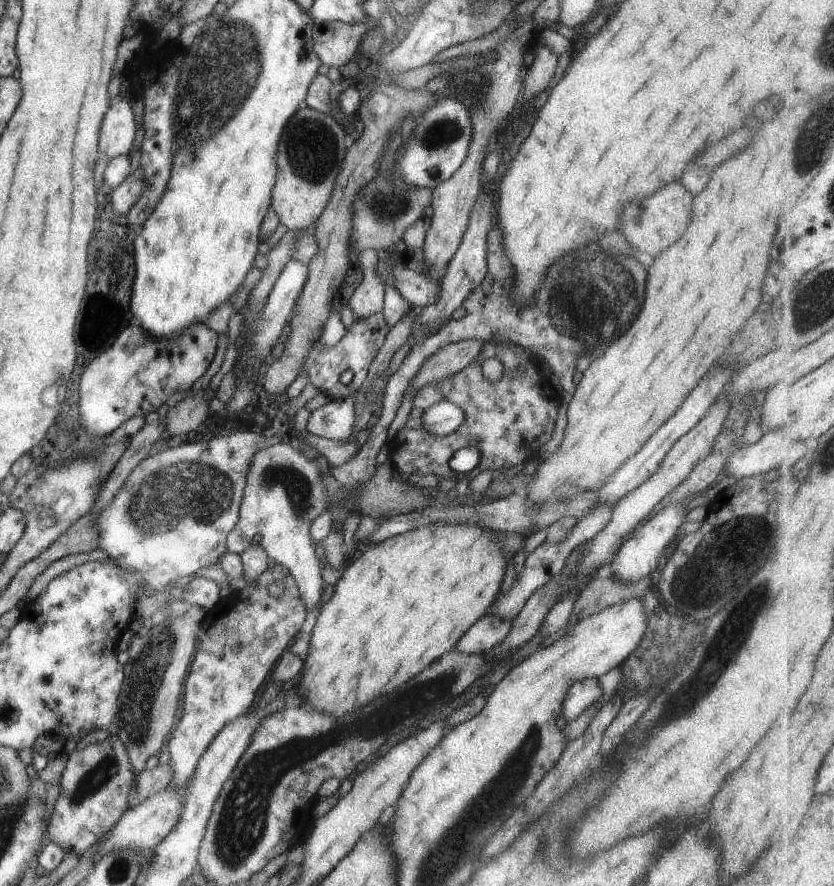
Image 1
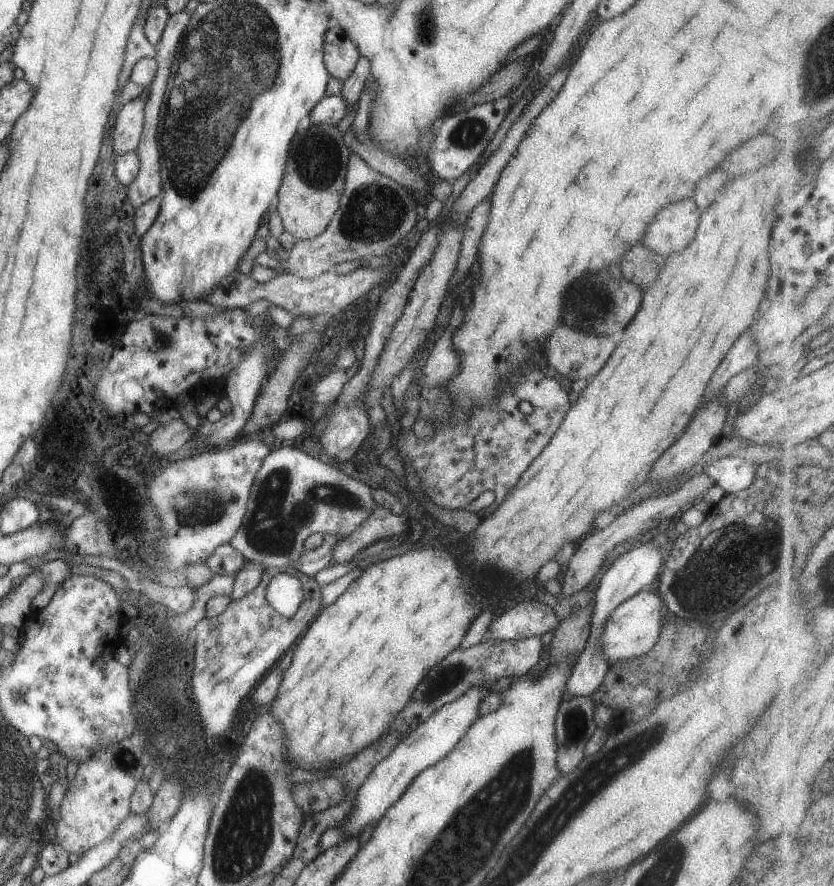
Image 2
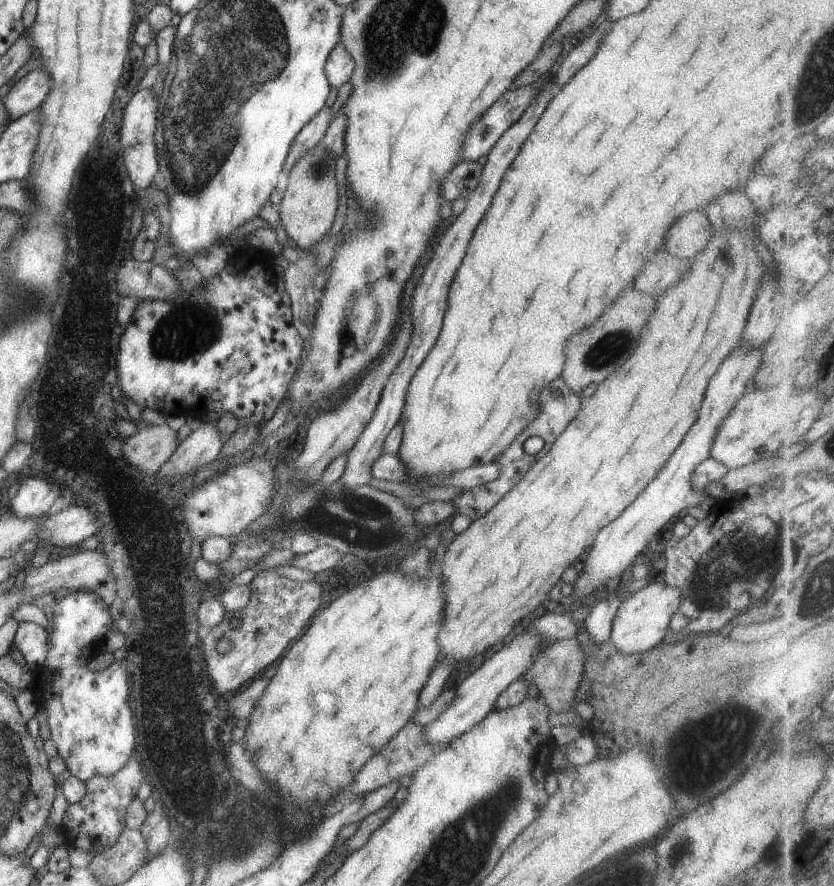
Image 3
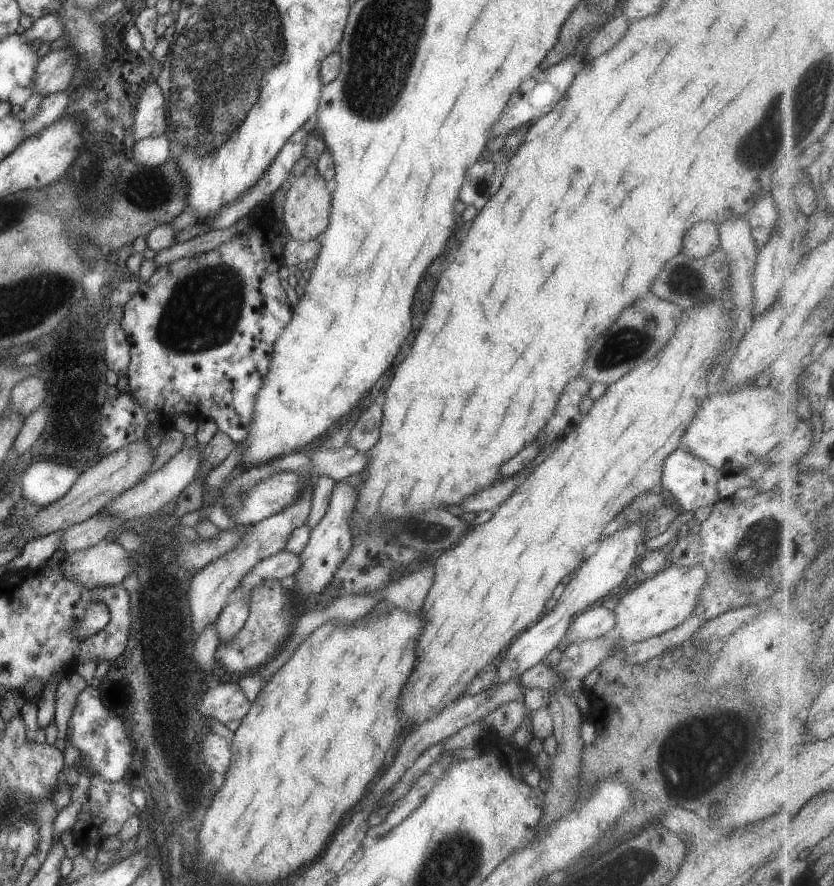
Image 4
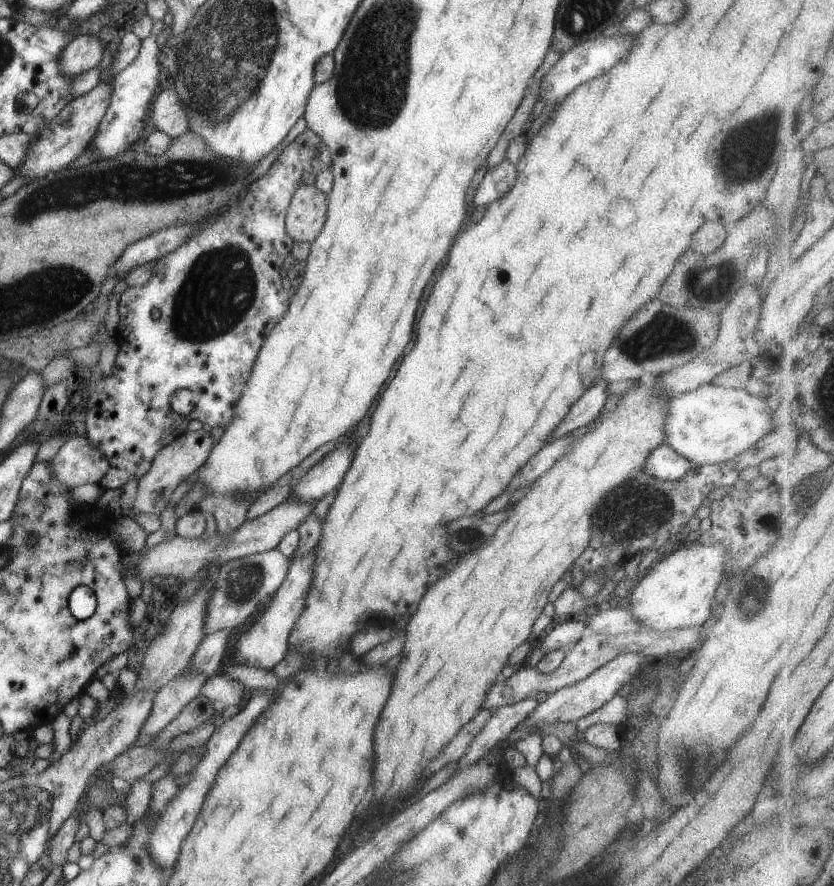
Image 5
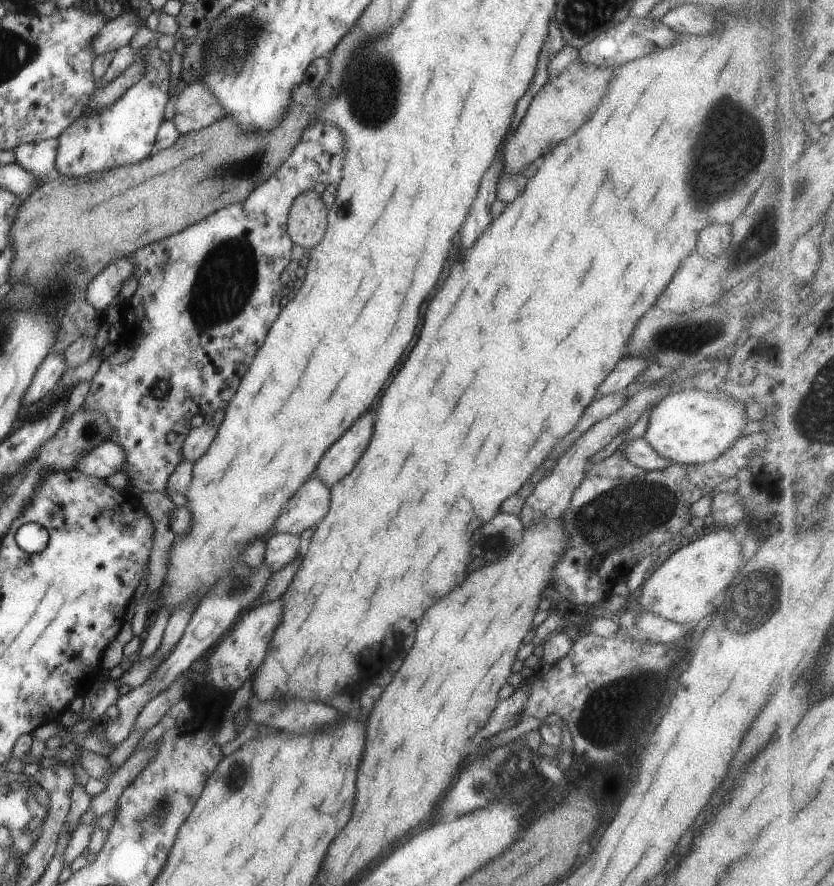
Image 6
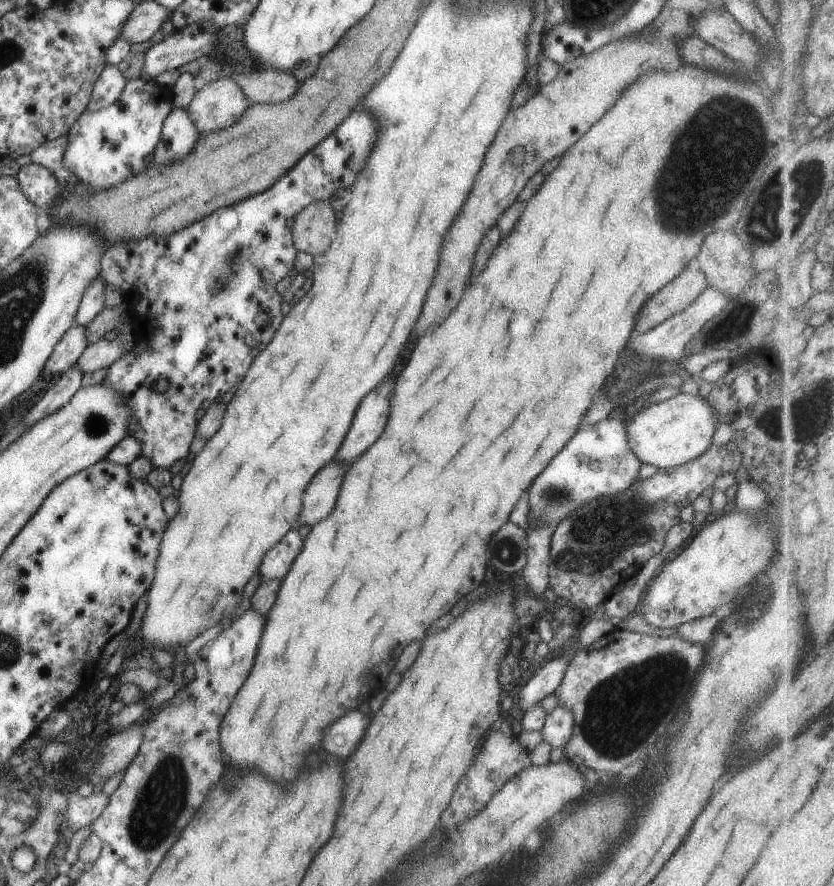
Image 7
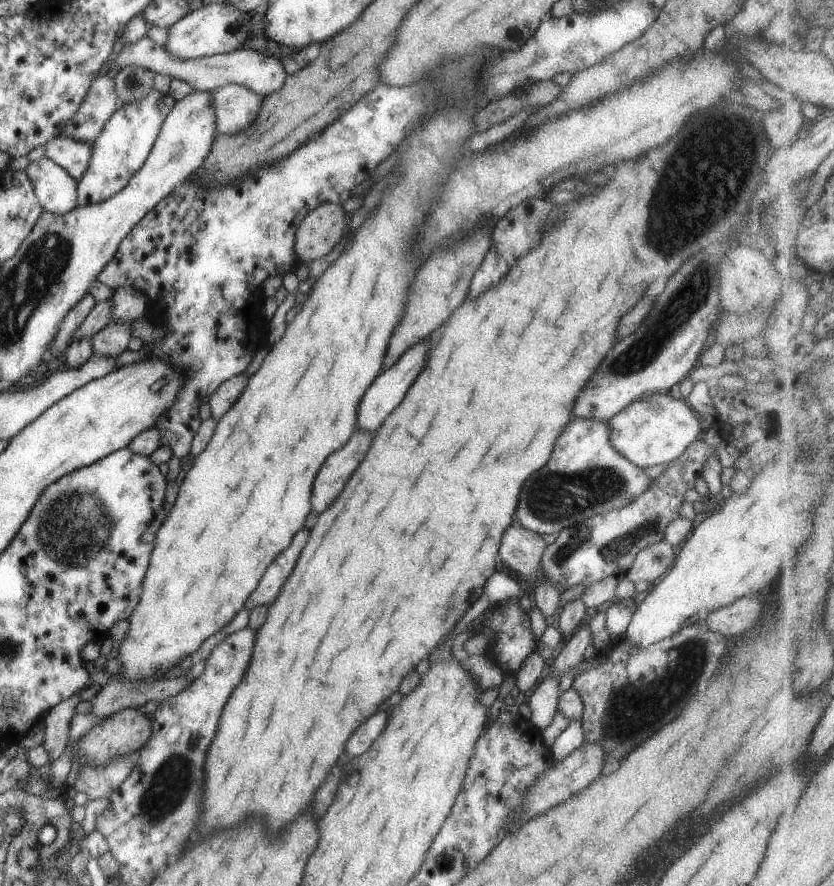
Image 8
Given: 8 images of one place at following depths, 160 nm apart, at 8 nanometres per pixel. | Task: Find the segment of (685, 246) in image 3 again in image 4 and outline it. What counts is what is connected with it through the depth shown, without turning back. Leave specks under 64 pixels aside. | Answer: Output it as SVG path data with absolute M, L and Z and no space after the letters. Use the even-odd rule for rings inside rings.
M699 222L683 236L681 252L689 258L703 258L719 248L717 226L711 222Z

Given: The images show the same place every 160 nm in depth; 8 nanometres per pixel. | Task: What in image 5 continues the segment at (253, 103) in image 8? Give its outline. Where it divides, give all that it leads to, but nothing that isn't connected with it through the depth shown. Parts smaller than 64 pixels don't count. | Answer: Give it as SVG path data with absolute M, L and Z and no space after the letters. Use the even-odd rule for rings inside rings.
M162 84L154 101L150 104L148 120L153 122L156 131L164 132L167 136L178 137L188 130L189 120L186 117L176 90L168 84Z

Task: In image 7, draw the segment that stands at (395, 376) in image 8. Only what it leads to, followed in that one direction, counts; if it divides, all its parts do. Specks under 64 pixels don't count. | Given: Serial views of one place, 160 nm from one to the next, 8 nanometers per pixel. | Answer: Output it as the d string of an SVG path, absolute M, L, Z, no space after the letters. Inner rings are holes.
M383 380L359 402L351 428L343 438L335 460L349 462L351 458L359 456L369 444L373 444L373 440L377 440L387 422L391 388L391 380Z

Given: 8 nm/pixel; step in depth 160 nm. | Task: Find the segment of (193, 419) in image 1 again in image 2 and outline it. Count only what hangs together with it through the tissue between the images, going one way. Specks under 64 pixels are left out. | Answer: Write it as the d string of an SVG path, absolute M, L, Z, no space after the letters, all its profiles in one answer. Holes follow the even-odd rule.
M175 414L172 422L161 423L145 437L144 441L153 454L155 453L163 459L163 456L181 448L189 440L192 433L193 430L187 428L181 418Z

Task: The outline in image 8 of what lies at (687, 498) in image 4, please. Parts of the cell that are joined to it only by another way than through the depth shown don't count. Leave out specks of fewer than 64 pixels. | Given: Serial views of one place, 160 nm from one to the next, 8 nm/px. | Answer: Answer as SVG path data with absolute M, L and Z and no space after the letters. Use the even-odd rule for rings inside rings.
M573 418L562 428L545 466L523 482L513 524L540 536L555 534L589 517L623 508L645 492L652 480L609 444L606 421Z

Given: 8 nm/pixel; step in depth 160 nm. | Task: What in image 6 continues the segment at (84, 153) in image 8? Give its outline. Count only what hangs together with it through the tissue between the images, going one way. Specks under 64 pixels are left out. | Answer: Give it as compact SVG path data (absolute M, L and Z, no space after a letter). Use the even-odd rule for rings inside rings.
M56 137L34 143L18 144L12 148L15 163L45 182L49 178L49 174L53 173L57 145Z

